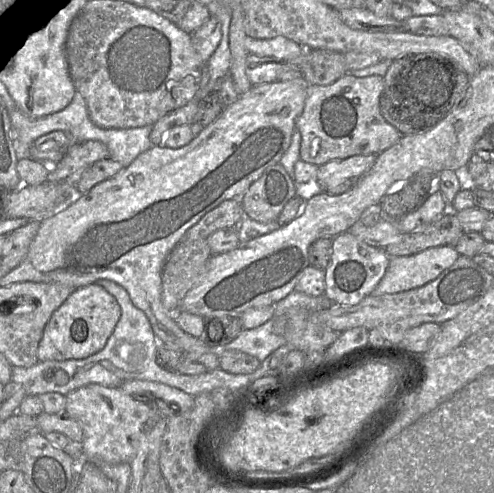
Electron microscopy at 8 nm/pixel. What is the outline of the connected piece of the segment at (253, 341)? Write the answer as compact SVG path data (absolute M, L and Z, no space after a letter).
M272 317L254 329L243 329L233 341L223 346L223 350L241 351L261 362L264 361L275 350L286 344L283 336L274 333L275 319Z

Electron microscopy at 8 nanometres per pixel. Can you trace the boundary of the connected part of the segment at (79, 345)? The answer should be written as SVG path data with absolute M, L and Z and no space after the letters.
M97 283L77 288L54 311L38 346L38 361L84 359L101 351L121 317L121 307L114 296Z

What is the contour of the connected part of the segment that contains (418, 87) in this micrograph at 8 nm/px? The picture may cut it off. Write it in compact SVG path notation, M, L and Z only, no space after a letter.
M420 53L393 60L383 79L382 116L401 135L415 135L431 130L450 113L465 97L471 76L448 58L435 53Z

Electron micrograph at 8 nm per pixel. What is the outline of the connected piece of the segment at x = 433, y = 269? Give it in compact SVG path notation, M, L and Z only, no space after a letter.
M445 245L428 248L414 255L390 257L386 273L371 296L422 287L451 267L459 256L453 245Z

